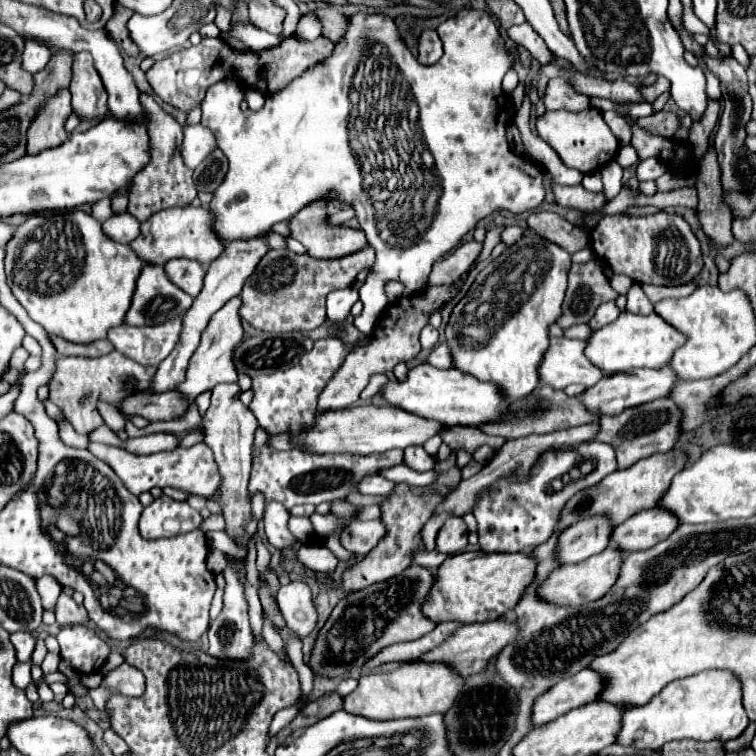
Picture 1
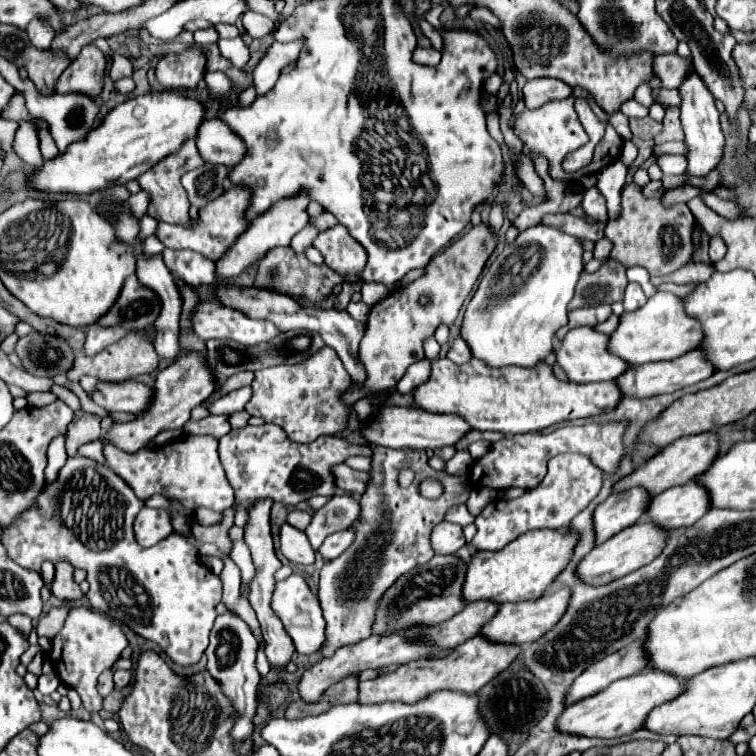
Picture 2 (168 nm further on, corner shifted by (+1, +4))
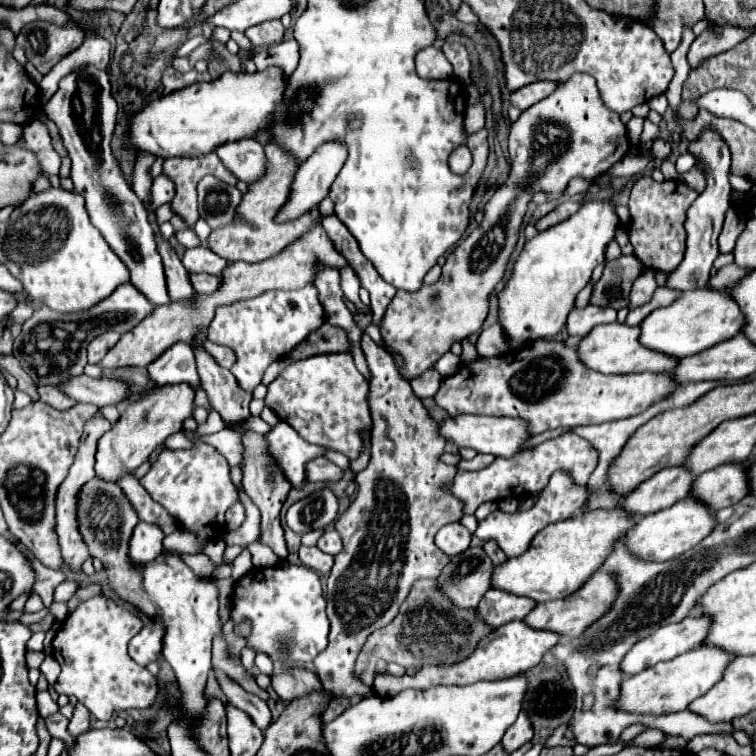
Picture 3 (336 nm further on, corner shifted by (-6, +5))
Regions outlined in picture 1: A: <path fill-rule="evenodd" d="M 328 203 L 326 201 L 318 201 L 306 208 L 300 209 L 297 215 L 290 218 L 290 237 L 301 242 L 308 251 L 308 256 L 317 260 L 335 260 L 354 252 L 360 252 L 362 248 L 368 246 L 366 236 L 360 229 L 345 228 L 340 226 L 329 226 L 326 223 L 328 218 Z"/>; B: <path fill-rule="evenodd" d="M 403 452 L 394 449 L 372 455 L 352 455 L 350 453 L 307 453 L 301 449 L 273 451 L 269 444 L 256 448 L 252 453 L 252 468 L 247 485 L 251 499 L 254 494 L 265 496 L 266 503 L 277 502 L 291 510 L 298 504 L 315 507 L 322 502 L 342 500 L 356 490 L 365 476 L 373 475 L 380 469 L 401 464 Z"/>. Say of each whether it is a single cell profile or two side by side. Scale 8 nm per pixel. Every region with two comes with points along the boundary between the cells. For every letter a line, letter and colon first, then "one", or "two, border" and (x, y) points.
A: one
B: one

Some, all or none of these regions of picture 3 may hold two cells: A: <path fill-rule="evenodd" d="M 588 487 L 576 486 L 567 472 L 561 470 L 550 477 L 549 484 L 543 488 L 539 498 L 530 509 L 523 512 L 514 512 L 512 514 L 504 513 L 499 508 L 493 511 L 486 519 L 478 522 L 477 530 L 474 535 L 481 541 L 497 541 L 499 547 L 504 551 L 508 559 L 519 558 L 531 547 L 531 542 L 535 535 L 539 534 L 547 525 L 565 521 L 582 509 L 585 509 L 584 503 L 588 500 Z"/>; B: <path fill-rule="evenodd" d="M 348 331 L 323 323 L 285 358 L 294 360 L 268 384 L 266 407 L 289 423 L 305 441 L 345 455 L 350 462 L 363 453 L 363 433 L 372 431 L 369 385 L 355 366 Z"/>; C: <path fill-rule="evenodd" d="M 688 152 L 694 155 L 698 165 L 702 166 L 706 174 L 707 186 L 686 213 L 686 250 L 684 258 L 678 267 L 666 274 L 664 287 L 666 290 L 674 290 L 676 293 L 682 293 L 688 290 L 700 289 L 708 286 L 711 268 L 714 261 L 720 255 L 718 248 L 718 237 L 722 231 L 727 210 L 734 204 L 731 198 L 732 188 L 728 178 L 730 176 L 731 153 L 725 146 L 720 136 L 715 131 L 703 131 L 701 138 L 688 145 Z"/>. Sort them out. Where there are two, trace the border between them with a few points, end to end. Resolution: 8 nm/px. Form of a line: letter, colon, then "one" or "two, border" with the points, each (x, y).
A: one
B: two, border (349, 351), (319, 353), (294, 360)
C: one

